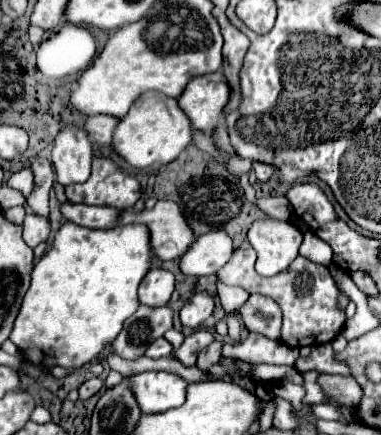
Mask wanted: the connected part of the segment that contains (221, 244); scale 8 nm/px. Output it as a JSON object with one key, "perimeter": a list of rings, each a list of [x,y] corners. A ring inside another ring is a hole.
{"perimeter":[[[225,230],[207,232],[181,258],[181,272],[187,276],[217,274],[233,256],[233,238]]]}

